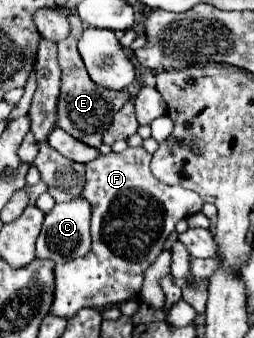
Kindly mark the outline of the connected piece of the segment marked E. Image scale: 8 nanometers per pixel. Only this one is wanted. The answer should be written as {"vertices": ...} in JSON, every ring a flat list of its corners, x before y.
{"vertices":[[70,16,70,34,64,42,58,44,58,62,62,68,62,86,60,86,60,98,58,98,58,126,68,132,70,136,78,138,80,142,98,148,102,144,102,134,110,126,114,110,120,110,128,100,130,92,128,90,108,90,102,86,96,86,86,72,86,66,78,54,78,40,82,36,84,24,76,18]]}

